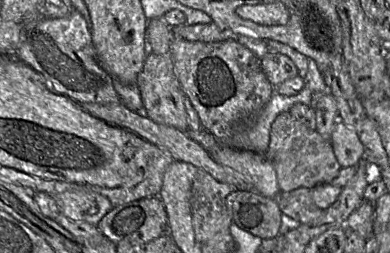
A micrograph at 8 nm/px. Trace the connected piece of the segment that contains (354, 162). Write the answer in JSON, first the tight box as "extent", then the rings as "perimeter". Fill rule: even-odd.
{"extent":[330,121,364,167],"perimeter":[[[337,121],[330,143],[341,167],[357,166],[363,160],[364,146],[356,131],[342,121]]]}

